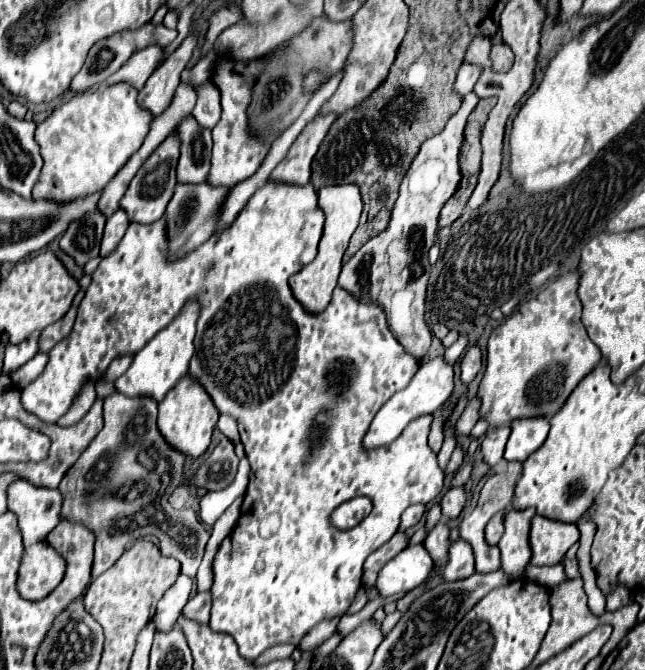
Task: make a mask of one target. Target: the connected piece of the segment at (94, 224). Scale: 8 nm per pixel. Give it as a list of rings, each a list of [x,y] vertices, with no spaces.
[[[99,208],[87,212],[79,220],[73,220],[65,230],[65,234],[61,236],[59,242],[61,250],[69,254],[79,266],[85,266],[91,258],[97,258],[105,220],[107,218]]]

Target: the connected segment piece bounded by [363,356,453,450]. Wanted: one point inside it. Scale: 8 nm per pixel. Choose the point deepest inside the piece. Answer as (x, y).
(432, 385)

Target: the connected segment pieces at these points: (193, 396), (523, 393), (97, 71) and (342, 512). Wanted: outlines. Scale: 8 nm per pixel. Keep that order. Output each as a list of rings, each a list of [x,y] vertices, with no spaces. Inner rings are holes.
[[[185,376],[175,388],[171,388],[171,392],[167,392],[163,402],[159,402],[157,426],[159,426],[161,436],[173,450],[193,460],[203,456],[205,450],[209,448],[211,434],[217,420],[219,420],[219,412],[215,404],[211,404],[211,398],[207,396],[207,392],[203,392],[203,388],[199,388],[199,384],[191,380],[191,376]]]
[[[569,272],[549,282],[537,298],[523,300],[519,308],[491,332],[487,370],[477,388],[479,418],[485,418],[489,426],[505,426],[515,418],[555,414],[579,380],[601,360],[601,350],[591,344],[581,322],[577,278],[579,272]]]
[[[147,22],[143,24],[141,28],[137,30],[125,30],[125,32],[119,32],[119,34],[113,34],[109,38],[103,38],[99,40],[91,50],[89,50],[89,56],[83,64],[83,68],[73,76],[71,80],[71,90],[87,90],[87,88],[93,88],[93,86],[99,86],[103,84],[113,72],[117,72],[137,50],[143,50],[147,46],[169,46],[173,40],[177,38],[177,30],[169,30],[165,24],[153,24],[153,22]]]
[[[355,496],[353,500],[347,500],[347,502],[339,504],[331,512],[329,522],[331,522],[331,526],[335,526],[339,530],[353,528],[371,512],[371,508],[373,508],[373,504],[371,504],[371,500],[367,496]]]

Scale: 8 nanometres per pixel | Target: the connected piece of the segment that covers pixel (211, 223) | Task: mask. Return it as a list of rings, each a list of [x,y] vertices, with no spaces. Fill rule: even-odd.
[[[177,184],[175,196],[171,198],[171,204],[167,206],[167,224],[169,224],[169,236],[171,236],[171,258],[181,258],[183,254],[195,250],[217,226],[219,210],[223,210],[223,202],[227,198],[231,188],[225,186],[211,186],[211,184]]]

